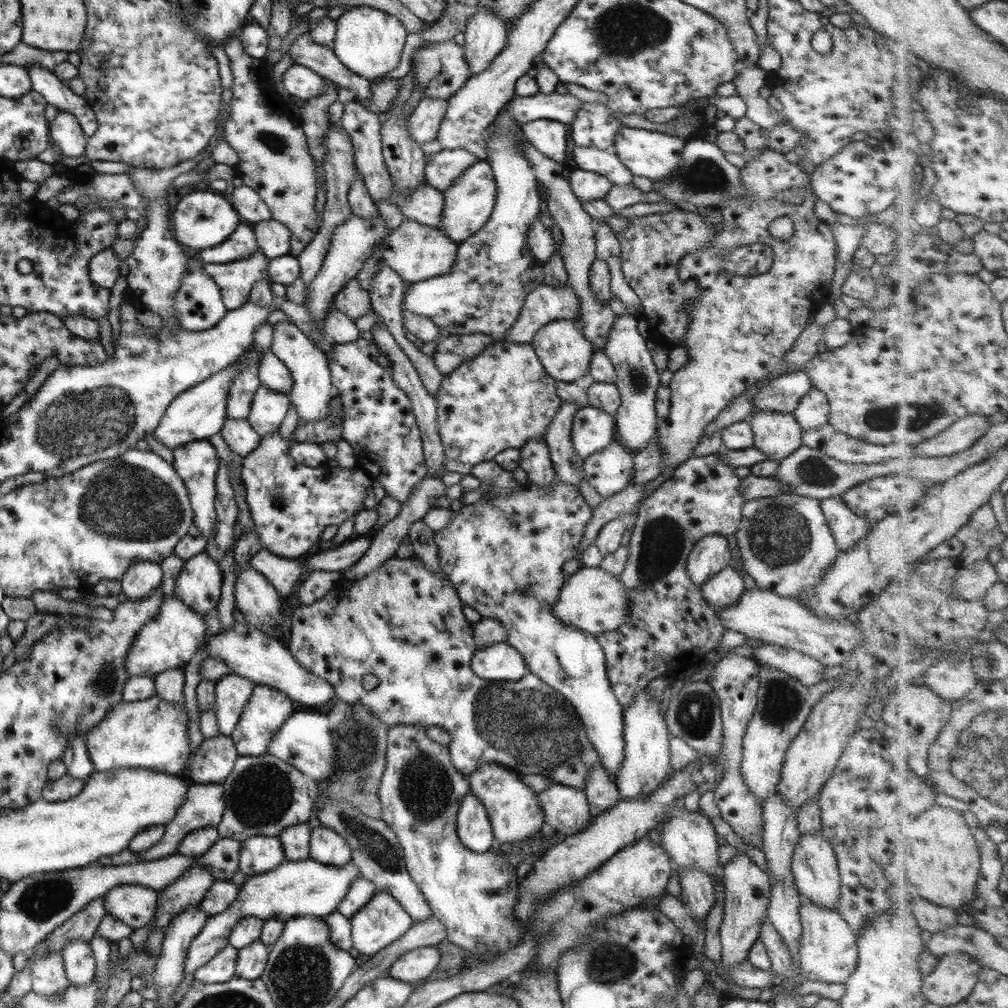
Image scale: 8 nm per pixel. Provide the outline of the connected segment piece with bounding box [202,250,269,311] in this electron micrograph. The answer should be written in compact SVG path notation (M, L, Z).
M258 250L249 258L225 264L202 263L202 269L219 287L223 307L229 311L240 308L248 302L253 282L257 280L269 282L267 260Z

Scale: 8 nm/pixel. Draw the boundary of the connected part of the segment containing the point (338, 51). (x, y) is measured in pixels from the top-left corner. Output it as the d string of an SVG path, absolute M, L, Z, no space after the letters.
M366 6L347 7L346 11L336 18L331 49L347 70L371 84L385 77L399 64L407 33L401 21L393 15Z

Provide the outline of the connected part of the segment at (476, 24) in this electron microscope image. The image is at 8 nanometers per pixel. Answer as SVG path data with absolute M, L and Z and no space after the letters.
M481 8L468 19L462 57L471 75L483 72L505 46L507 30L494 12Z

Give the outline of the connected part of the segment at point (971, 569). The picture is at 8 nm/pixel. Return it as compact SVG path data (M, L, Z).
M983 560L961 569L952 582L952 591L967 600L984 598L998 580L996 566L993 566L989 560Z

